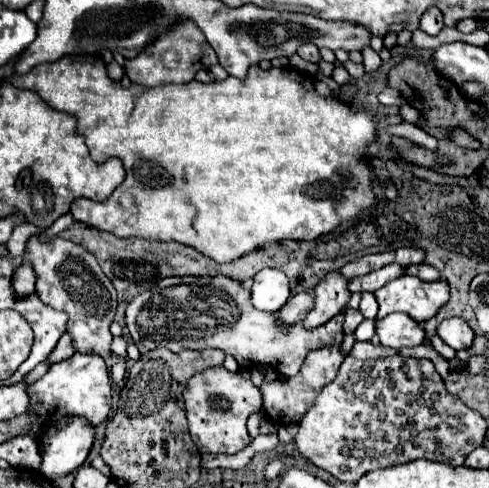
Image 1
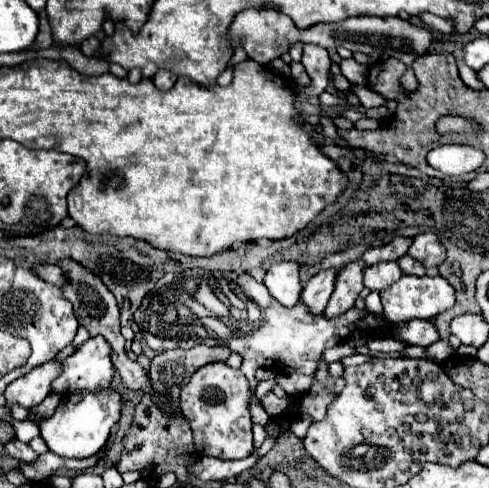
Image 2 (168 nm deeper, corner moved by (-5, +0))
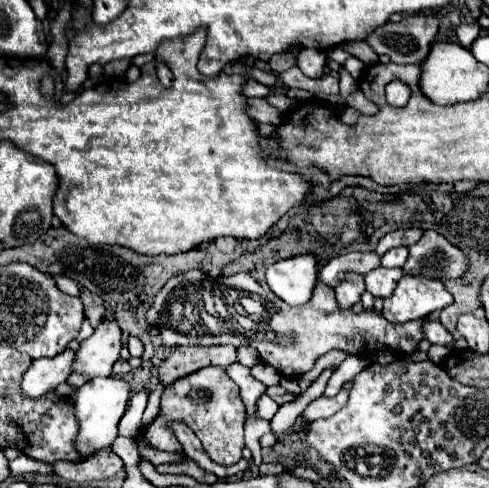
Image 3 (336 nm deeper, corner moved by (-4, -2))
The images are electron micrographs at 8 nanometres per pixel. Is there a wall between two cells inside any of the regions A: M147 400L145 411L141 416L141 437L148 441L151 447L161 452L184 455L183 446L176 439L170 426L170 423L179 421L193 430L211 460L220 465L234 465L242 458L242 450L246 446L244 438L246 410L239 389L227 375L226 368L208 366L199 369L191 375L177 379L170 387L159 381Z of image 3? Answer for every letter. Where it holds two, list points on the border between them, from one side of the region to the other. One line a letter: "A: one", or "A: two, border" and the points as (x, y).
A: two, border (166, 387), (160, 395), (159, 412), (146, 425), (142, 426)

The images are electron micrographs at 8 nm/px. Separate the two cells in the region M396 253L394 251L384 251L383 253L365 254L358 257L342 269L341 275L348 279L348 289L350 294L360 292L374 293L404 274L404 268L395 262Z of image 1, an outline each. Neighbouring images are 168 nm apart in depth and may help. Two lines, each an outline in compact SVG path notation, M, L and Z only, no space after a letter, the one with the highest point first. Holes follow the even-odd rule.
M384 251L383 253L371 253L365 254L363 257L358 257L357 260L353 260L342 269L340 269L341 275L348 280L353 280L355 277L361 277L366 273L371 273L389 263L395 262L396 253L394 251Z
M397 262L389 263L381 269L377 269L371 273L366 273L361 277L355 277L353 280L348 280L348 289L350 294L360 292L374 293L377 289L381 289L387 285L389 281L393 281L397 277L404 274L404 268Z

